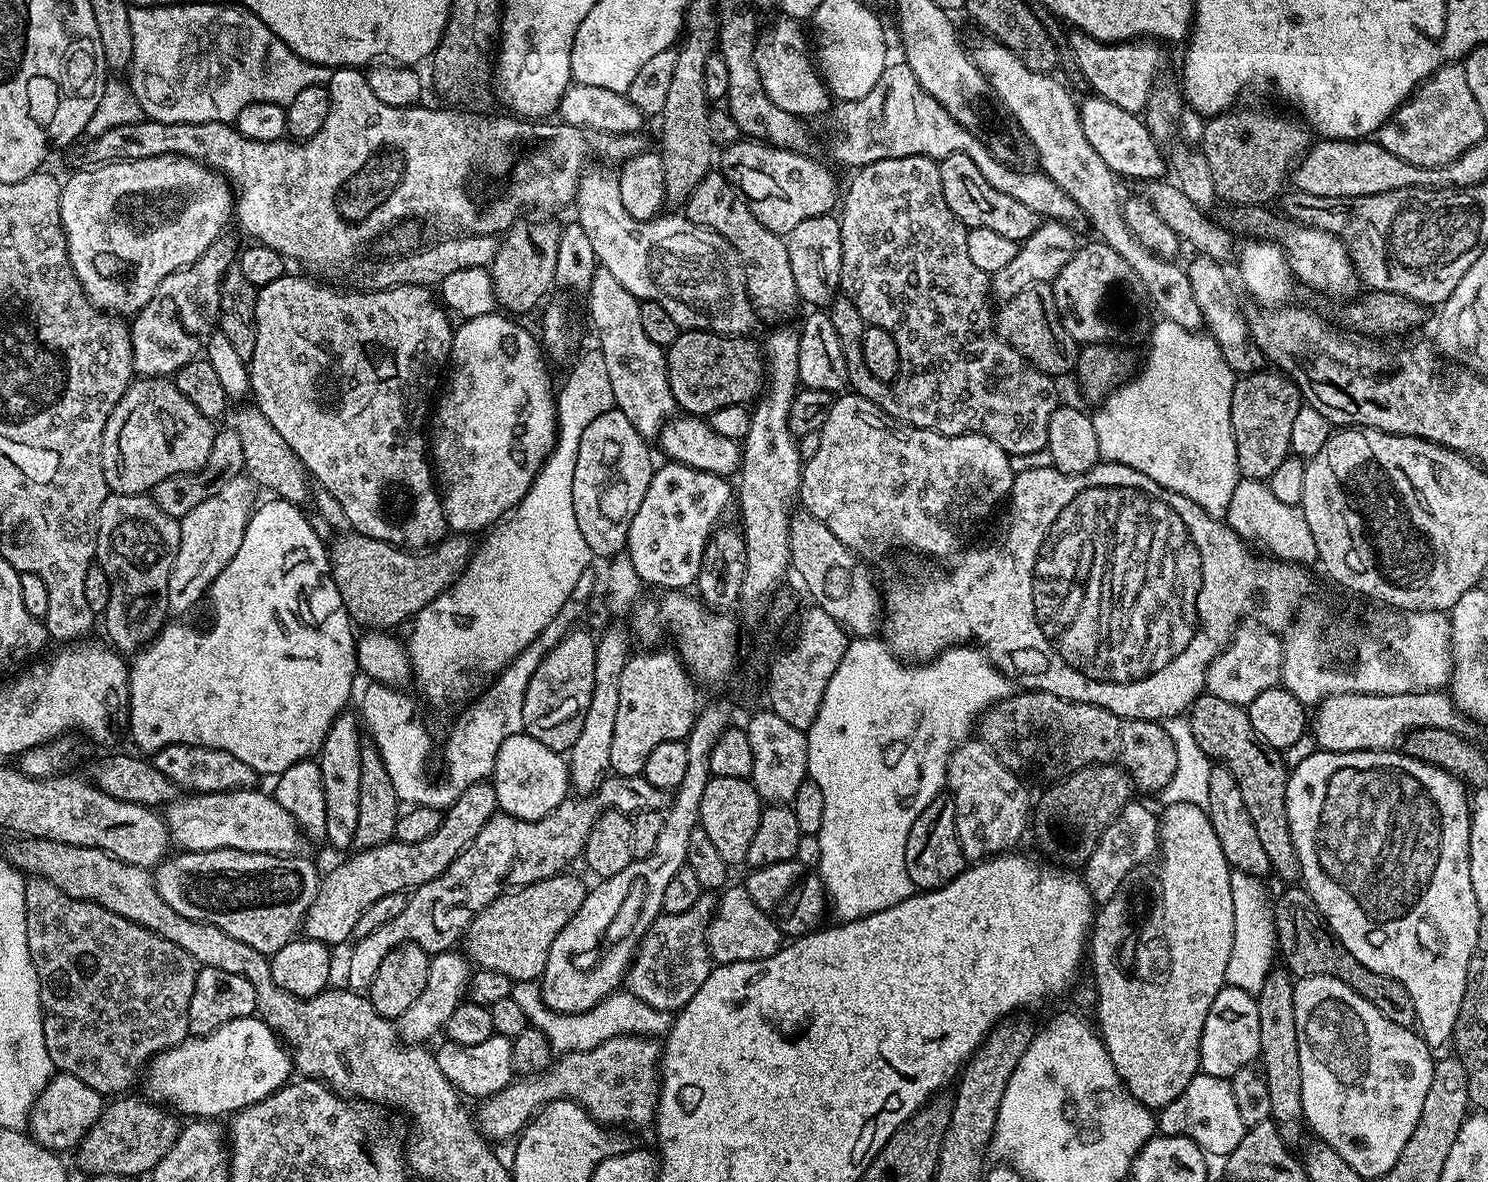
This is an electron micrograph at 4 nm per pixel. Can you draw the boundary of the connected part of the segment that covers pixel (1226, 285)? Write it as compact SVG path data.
M1197 255L1186 271L1189 276L1192 290L1202 310L1205 325L1209 335L1222 350L1222 356L1226 358L1227 365L1237 375L1263 371L1267 360L1261 350L1251 341L1248 330L1248 322L1245 313L1241 312L1236 292L1219 261L1212 260L1208 256Z

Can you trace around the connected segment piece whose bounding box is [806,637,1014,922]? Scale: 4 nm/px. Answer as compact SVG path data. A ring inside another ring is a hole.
M871 637L849 639L846 654L842 662L838 662L838 670L834 670L834 678L830 678L826 686L826 694L822 694L818 714L806 730L808 774L811 780L818 782L818 786L822 786L822 826L815 835L820 850L818 875L824 881L824 890L830 901L831 911L836 911L837 921L860 920L864 916L886 910L890 906L898 906L898 902L914 895L910 874L906 874L906 842L910 838L910 830L918 814L922 814L922 810L930 806L935 796L945 791L948 783L948 760L952 757L952 751L971 733L968 732L971 728L973 731L979 717L983 716L997 700L1005 700L1007 696L1013 695L1013 692L1013 681L1001 674L1000 669L994 667L983 651L976 646L953 646L945 648L934 660L905 662L894 655L883 639Z

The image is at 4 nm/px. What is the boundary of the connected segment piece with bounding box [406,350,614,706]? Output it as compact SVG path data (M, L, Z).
M592 350L569 370L564 385L561 388L559 385L556 396L556 444L552 447L552 453L544 459L536 481L516 505L514 515L483 537L484 545L473 551L464 573L411 621L412 637L406 640L409 661L414 684L420 687L429 705L464 706L479 697L501 670L517 654L526 650L526 646L530 646L538 634L542 634L546 622L550 622L550 618L562 610L562 602L570 598L582 570L593 563L590 546L586 546L586 538L582 538L582 530L578 530L578 518L574 518L574 466L578 459L578 442L582 442L586 426L590 426L598 414L609 412L612 407L614 401L610 374L606 374L606 362L600 351Z

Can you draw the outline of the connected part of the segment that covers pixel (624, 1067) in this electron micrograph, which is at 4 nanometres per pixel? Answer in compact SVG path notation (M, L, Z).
M615 1036L601 1042L599 1048L589 1052L568 1052L544 1072L537 1076L525 1076L513 1079L498 1094L487 1097L478 1112L480 1135L489 1141L508 1140L524 1131L524 1125L536 1115L537 1111L551 1100L574 1100L588 1111L588 1115L601 1126L608 1124L648 1124L656 1118L656 1102L660 1095L660 1069L658 1061L662 1048L655 1039L646 1036Z

